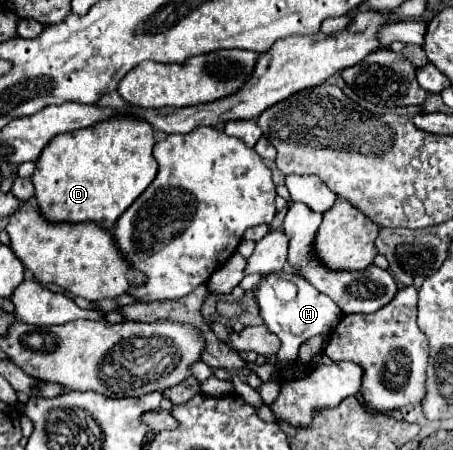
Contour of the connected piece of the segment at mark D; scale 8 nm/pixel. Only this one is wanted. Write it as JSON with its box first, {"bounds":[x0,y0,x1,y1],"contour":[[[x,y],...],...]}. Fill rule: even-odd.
{"bounds":[33,113,157,229],"contour":[[[119,113],[91,127],[53,137],[33,173],[35,201],[45,219],[69,223],[95,221],[111,229],[157,175],[153,133],[155,129],[145,119]]]}

